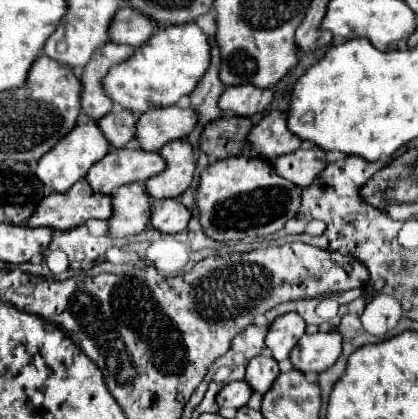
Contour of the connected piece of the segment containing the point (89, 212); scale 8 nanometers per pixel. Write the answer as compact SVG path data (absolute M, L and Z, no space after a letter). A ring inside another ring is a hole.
M83 178L63 194L59 192L47 194L37 204L37 210L25 224L31 228L47 226L55 230L71 230L85 224L89 218L107 220L109 216L111 216L111 196L93 192L87 180Z

